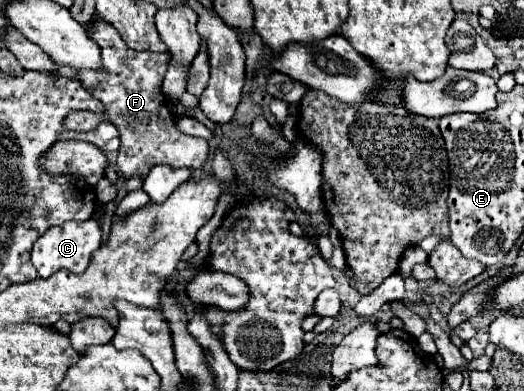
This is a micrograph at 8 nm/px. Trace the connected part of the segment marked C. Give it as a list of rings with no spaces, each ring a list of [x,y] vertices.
[[[67,221],[45,231],[33,245],[31,263],[35,265],[39,277],[49,277],[59,269],[67,269],[71,273],[83,273],[89,265],[93,251],[101,247],[101,227],[97,221]]]

